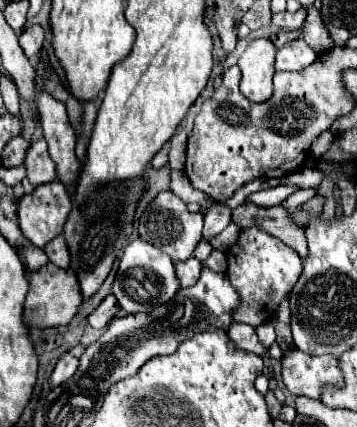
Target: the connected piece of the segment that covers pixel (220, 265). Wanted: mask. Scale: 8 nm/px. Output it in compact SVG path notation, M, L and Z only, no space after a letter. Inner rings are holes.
M213 250L213 252L211 252L211 256L205 260L205 266L207 266L207 264L209 264L211 270L221 272L221 274L227 270L227 258L225 258L225 254L219 252L219 250Z

